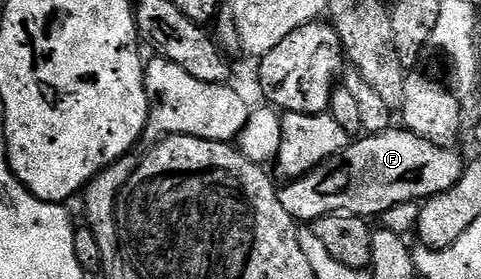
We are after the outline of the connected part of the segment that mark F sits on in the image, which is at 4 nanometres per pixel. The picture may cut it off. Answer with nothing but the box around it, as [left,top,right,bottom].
[278,127,464,223]

